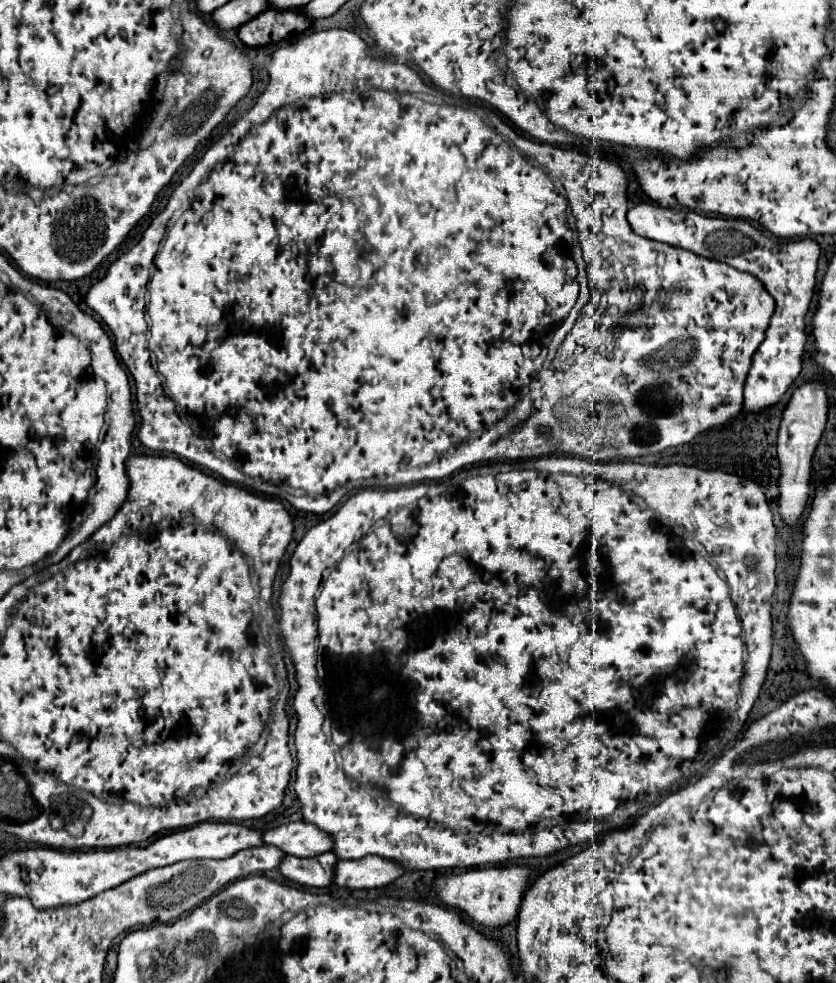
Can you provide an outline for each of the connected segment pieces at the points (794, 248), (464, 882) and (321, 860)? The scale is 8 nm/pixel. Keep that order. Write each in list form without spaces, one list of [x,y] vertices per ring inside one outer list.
[[[642,202],[634,208],[630,208],[628,222],[630,222],[632,230],[644,238],[666,242],[670,246],[678,246],[684,250],[692,250],[704,258],[712,258],[712,260],[724,262],[736,270],[750,272],[766,286],[766,290],[776,300],[776,312],[770,320],[764,342],[760,344],[760,348],[756,350],[756,354],[752,358],[752,368],[748,372],[746,386],[744,386],[744,410],[760,412],[760,410],[776,404],[802,370],[802,352],[804,352],[804,342],[806,342],[804,318],[808,314],[808,308],[810,308],[810,302],[814,296],[814,286],[816,286],[816,270],[818,270],[818,258],[820,258],[818,242],[812,238],[778,240],[778,238],[766,236],[760,228],[756,228],[750,222],[740,220],[740,218],[714,218],[714,216],[704,216],[704,214],[692,212],[688,208],[664,208],[664,206],[650,204],[650,202]]]
[[[510,866],[510,868],[486,868],[486,870],[470,870],[458,876],[438,878],[436,880],[436,892],[438,898],[446,906],[454,906],[462,910],[468,918],[482,926],[504,926],[508,924],[520,906],[522,892],[526,888],[530,870],[522,866]]]
[[[330,850],[326,854],[314,858],[298,858],[286,856],[280,864],[280,872],[284,878],[300,884],[300,886],[330,886],[334,882],[334,870],[338,864],[338,856]]]

